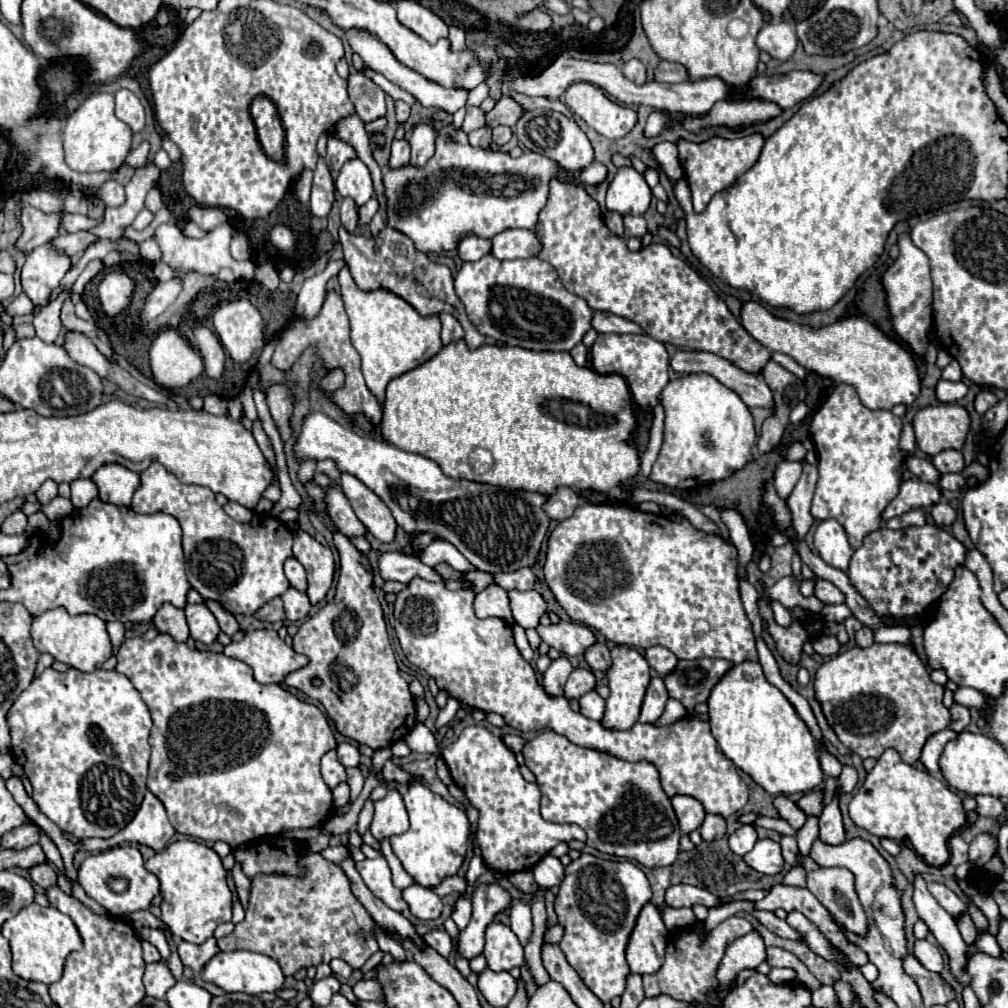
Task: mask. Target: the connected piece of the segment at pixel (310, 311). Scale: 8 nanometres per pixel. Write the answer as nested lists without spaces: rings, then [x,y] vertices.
[[[338,259],[338,261],[330,261],[328,267],[318,273],[316,277],[308,279],[304,285],[302,285],[302,291],[298,293],[298,301],[296,301],[296,309],[294,309],[294,315],[302,315],[306,319],[312,319],[318,311],[320,311],[320,305],[324,303],[324,295],[326,295],[326,283],[332,275],[338,275],[338,271],[344,267],[344,259]]]

